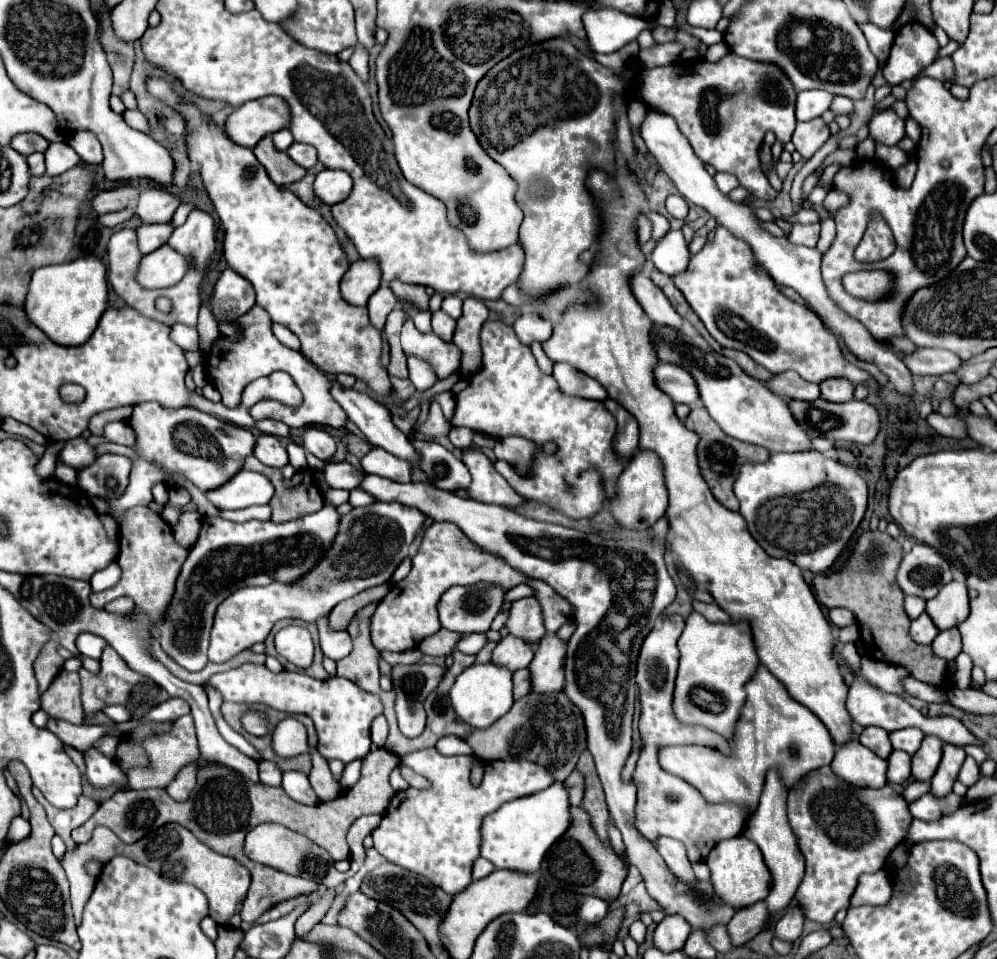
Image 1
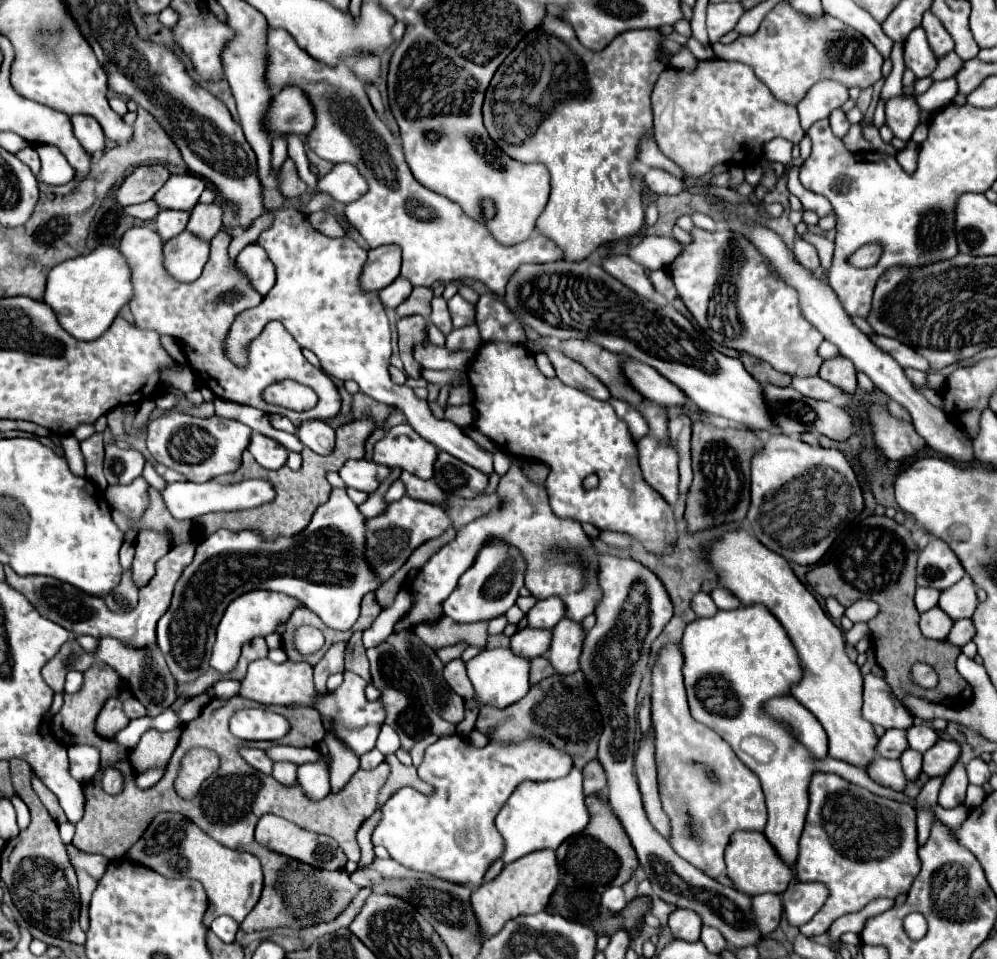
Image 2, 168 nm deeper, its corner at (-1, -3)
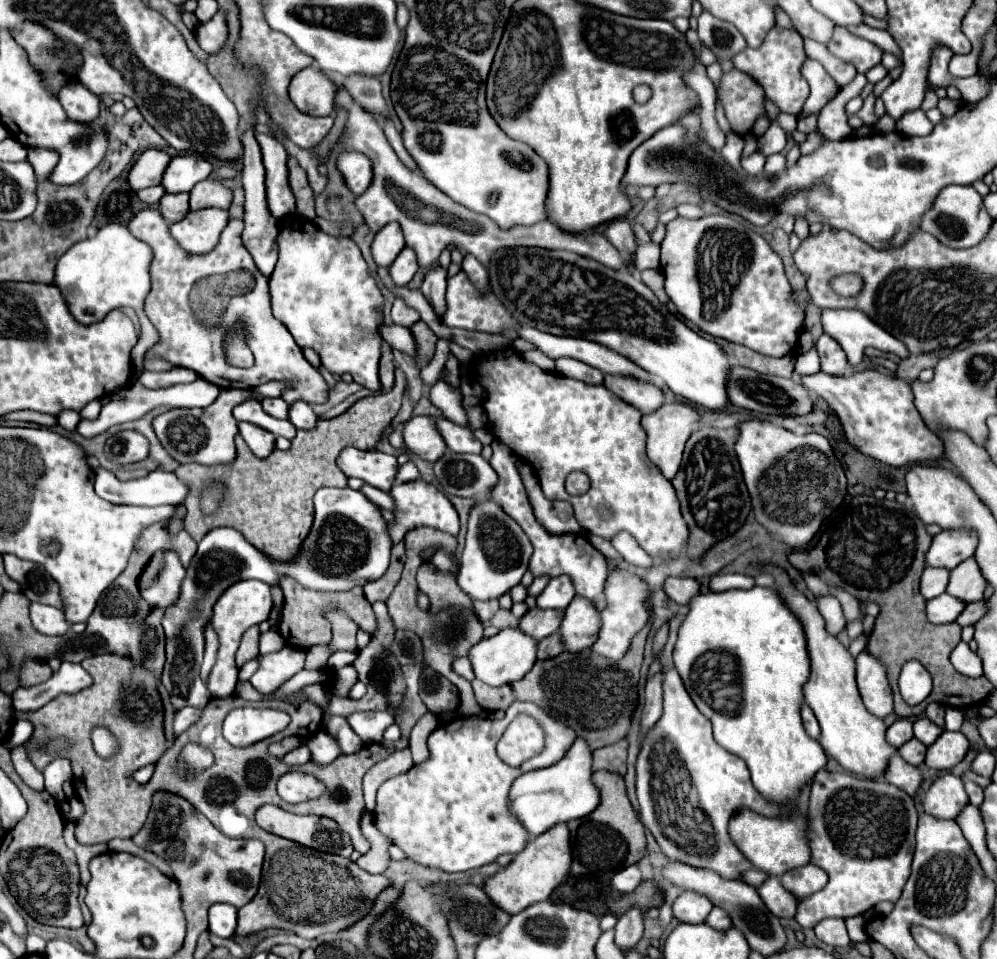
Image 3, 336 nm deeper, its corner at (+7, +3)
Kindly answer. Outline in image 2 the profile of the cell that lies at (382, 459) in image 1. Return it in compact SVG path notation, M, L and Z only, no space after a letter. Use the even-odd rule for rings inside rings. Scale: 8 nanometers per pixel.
M400 424L394 426L386 438L374 446L374 462L390 468L398 466L424 480L430 480L438 452L440 450L432 446L432 442L420 438L412 426Z

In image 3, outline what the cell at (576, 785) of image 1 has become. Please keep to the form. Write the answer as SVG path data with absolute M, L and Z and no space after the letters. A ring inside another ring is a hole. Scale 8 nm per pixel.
M620 740L616 744L594 750L592 770L594 772L596 770L608 770L608 772L614 772L618 776L624 776L626 774L626 748L628 748L628 742Z

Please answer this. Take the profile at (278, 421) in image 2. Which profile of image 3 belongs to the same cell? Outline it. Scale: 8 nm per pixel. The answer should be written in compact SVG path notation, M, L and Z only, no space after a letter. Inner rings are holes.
M266 398L262 402L262 408L270 416L276 416L276 418L282 418L282 420L288 418L288 404L282 398Z

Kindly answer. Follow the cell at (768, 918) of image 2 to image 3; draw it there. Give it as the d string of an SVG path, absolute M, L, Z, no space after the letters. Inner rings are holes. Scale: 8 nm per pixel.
M768 876L764 880L762 886L756 888L758 896L762 898L762 902L766 904L766 908L778 916L778 918L792 918L796 912L796 900L792 900L792 896L788 896L788 892L784 892L784 888L780 888L780 880L776 876Z

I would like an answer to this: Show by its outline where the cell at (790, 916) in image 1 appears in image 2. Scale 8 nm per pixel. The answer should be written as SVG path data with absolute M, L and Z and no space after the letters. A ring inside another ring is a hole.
M792 882L782 894L784 914L792 926L806 924L826 902L828 888L820 882Z

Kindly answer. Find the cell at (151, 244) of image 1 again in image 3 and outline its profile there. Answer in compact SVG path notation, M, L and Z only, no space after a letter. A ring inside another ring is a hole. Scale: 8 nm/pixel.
M164 194L158 210L166 222L180 222L188 214L188 194Z

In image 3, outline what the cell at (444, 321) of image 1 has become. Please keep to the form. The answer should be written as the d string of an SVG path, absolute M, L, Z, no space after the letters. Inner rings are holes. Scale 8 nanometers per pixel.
M440 266L430 270L426 274L424 282L422 282L420 292L430 302L436 316L444 316L444 312L446 312L446 300L444 300L444 294L446 294L446 270L440 268Z

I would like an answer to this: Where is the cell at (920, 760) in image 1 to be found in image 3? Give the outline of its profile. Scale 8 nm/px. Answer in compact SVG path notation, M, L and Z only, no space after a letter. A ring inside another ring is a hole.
M944 730L934 744L926 750L924 764L934 770L950 770L956 766L968 750L968 740L962 732L948 732Z

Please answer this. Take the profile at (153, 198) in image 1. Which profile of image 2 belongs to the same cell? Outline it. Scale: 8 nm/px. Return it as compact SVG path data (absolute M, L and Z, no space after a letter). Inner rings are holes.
M172 174L156 192L154 200L162 210L192 210L206 188L206 180L194 174Z

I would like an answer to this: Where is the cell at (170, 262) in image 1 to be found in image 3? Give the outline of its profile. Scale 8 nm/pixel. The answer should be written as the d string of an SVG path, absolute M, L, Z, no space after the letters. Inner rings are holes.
M206 208L188 212L184 220L170 224L170 234L186 254L190 256L206 254L216 246L216 240L226 224L228 224L226 210Z

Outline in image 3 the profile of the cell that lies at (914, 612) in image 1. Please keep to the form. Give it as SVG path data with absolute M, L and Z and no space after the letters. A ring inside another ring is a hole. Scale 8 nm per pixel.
M926 568L920 578L920 594L926 600L932 600L932 598L944 594L948 576L950 576L950 572L944 568Z

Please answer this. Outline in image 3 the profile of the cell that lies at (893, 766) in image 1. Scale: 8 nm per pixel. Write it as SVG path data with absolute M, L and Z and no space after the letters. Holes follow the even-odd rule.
M916 738L908 740L906 744L902 744L898 748L898 754L908 762L908 764L914 764L914 766L920 766L924 762L924 754L926 754L926 746L920 744Z

